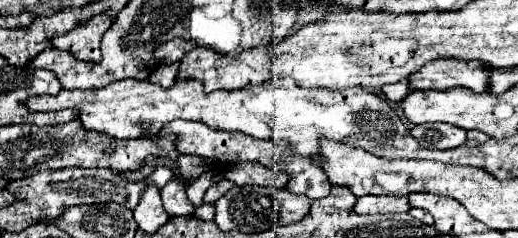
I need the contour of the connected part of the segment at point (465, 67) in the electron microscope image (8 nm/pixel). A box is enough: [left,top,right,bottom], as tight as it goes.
[409,59,489,93]

